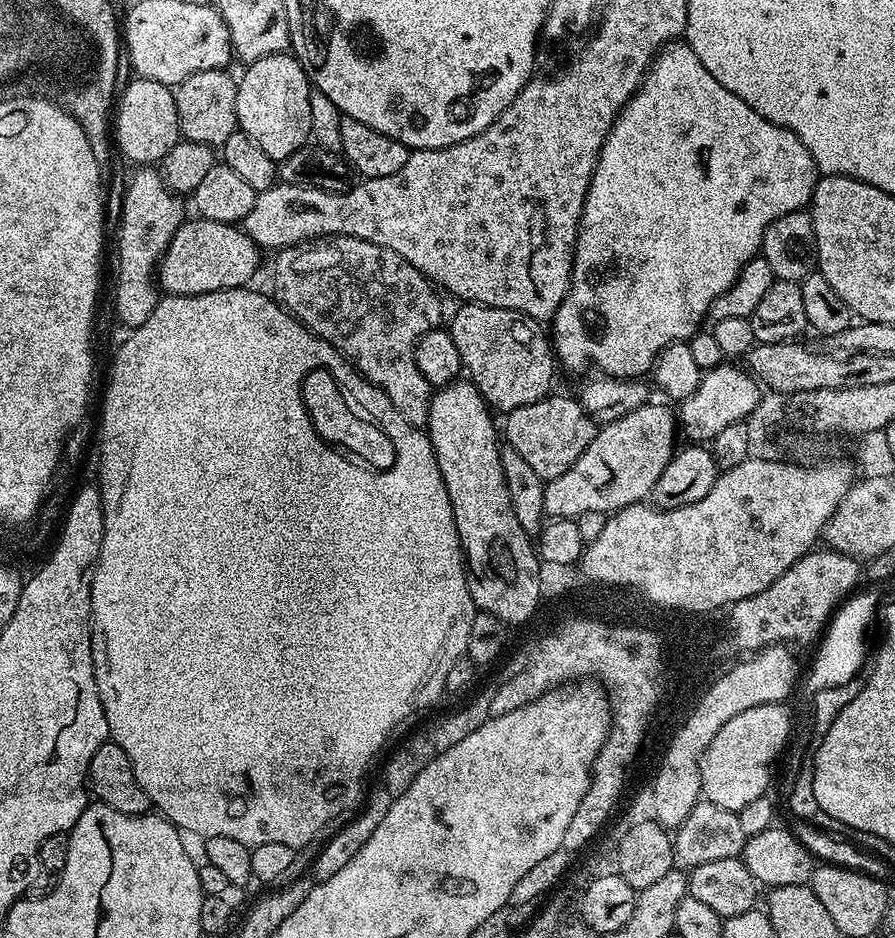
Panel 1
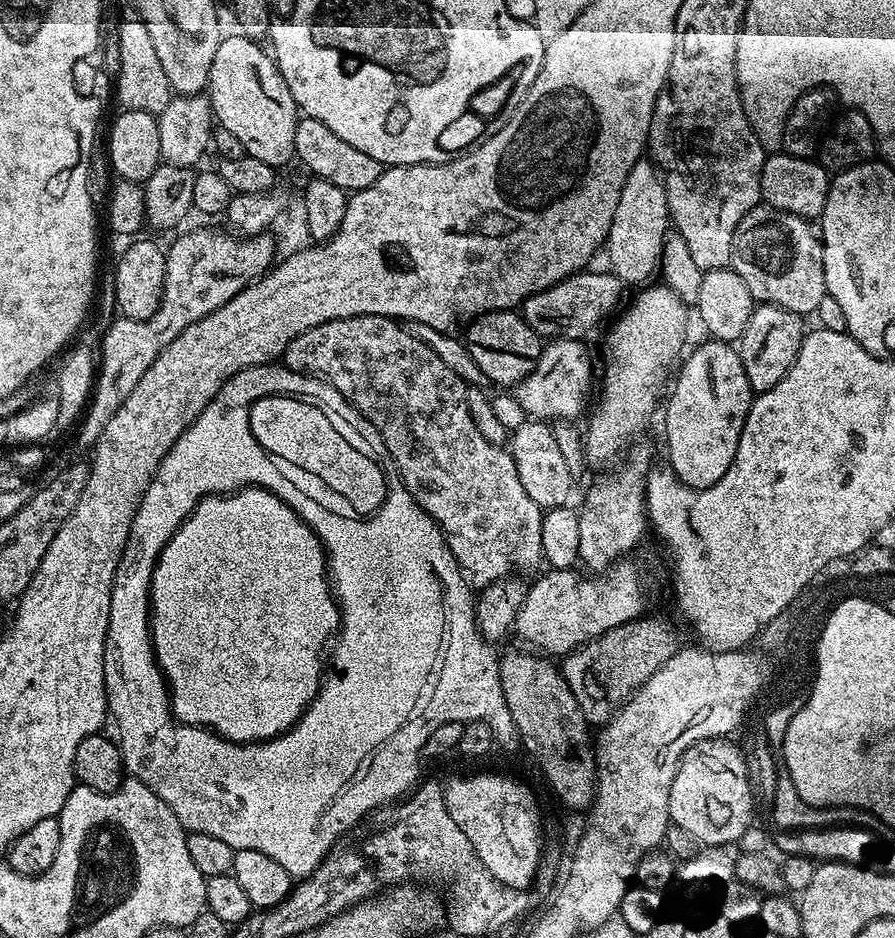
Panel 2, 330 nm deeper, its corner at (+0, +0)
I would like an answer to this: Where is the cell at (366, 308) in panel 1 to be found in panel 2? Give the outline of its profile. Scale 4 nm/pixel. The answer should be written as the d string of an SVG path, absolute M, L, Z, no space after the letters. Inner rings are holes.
M350 316L322 322L320 326L314 326L295 336L290 342L290 346L286 346L282 362L295 372L306 372L309 376L319 376L330 386L334 386L334 390L343 394L370 422L374 422L382 442L386 442L386 450L390 454L393 465L397 469L400 467L400 476L404 479L401 480L403 488L412 495L414 502L418 502L420 509L426 514L430 514L433 522L444 531L444 541L450 546L460 572L473 589L482 589L502 577L524 574L524 571L541 565L544 512L536 505L534 498L530 498L530 494L526 494L526 490L522 486L522 478L518 478L518 466L514 466L511 451L507 447L486 442L486 438L482 438L482 434L478 434L478 426L474 426L474 418L470 418L470 410L468 409L469 385L465 384L464 380L453 370L450 370L450 367L446 366L441 358L438 358L438 354L426 342L412 336L401 321L394 320L390 316Z

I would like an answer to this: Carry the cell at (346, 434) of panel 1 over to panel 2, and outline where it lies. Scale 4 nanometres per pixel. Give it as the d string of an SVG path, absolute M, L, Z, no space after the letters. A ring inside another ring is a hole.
M263 396L261 400L252 403L248 410L248 421L254 438L263 448L272 448L272 452L280 452L280 456L288 456L288 460L296 460L296 464L304 464L304 468L312 468L312 472L324 476L324 480L328 480L332 488L344 492L344 496L348 496L348 500L352 500L352 504L360 508L361 518L371 516L382 506L390 487L389 481L384 481L385 469L376 464L374 458L362 454L362 450L358 450L356 439L346 438L341 434L334 422L330 422L330 418L326 418L326 414L318 410L318 406L307 400L298 400L295 396Z

